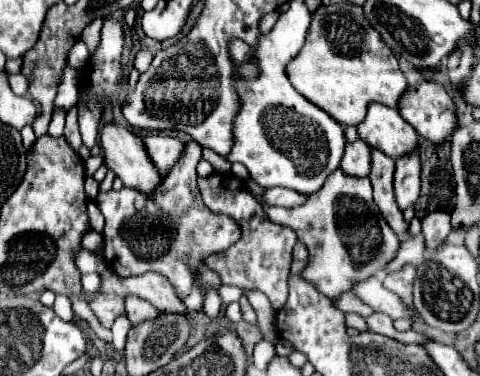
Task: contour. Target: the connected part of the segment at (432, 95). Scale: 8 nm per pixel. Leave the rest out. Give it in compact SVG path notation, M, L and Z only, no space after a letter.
M420 81L418 87L406 89L398 99L400 115L410 123L420 137L434 143L446 141L456 129L456 109L452 97L432 81Z

